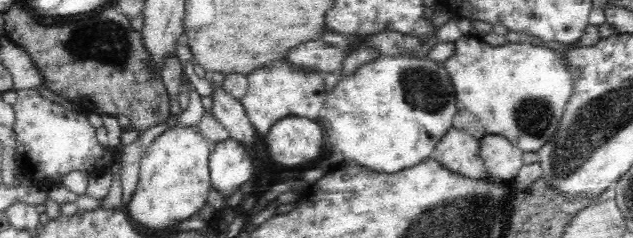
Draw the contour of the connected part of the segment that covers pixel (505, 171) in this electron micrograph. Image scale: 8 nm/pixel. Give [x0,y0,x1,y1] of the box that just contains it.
[480,133,524,183]

